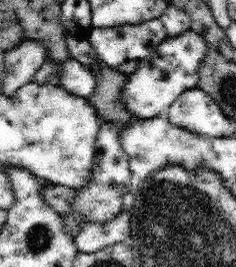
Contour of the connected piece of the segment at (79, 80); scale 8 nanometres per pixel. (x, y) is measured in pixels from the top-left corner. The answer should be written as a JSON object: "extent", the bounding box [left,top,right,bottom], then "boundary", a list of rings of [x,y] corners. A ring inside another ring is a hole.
{"extent":[57,58,96,99],"boundary":[[[69,58],[61,63],[57,84],[75,96],[89,99],[95,92],[96,78],[88,67]]]}

